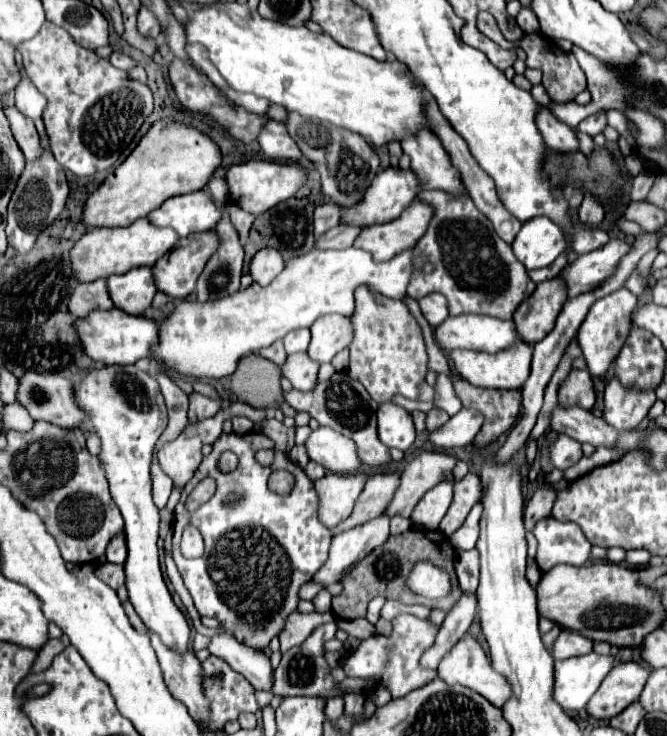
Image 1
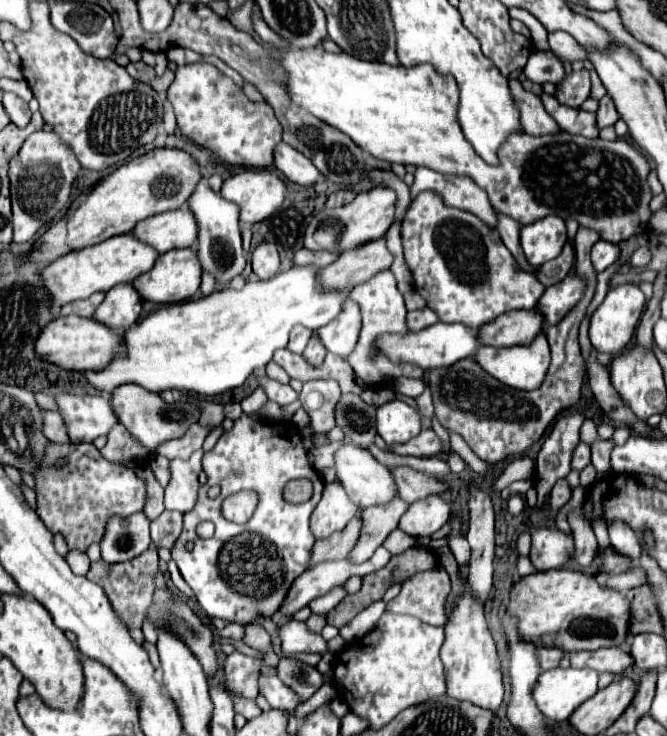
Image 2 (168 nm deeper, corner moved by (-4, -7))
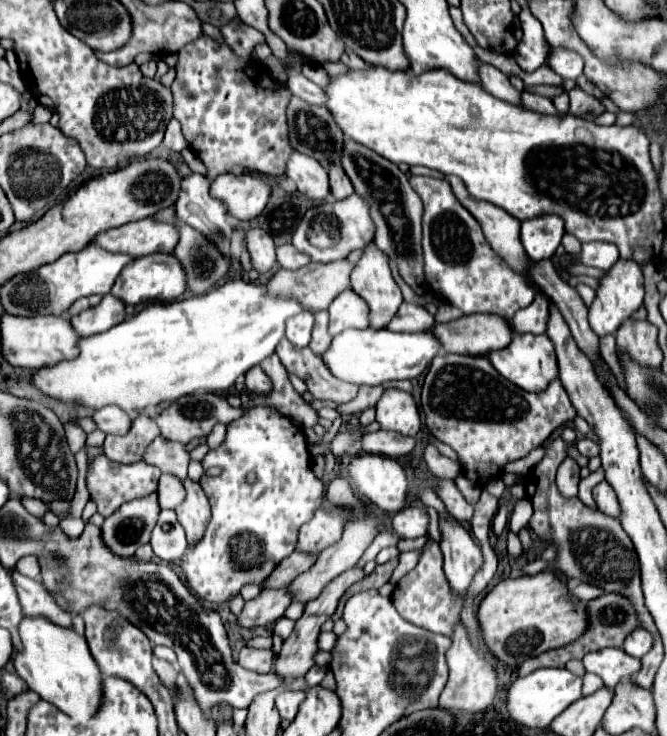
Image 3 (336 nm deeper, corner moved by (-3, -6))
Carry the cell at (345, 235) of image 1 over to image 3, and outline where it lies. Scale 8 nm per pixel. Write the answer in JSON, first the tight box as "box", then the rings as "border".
{"box":[277,244,311,270],"border":[[[283,244],[283,246],[279,246],[279,248],[277,248],[277,262],[281,264],[281,268],[297,270],[297,268],[301,268],[301,266],[309,264],[311,260],[309,260],[305,254],[297,252],[293,244]]]}

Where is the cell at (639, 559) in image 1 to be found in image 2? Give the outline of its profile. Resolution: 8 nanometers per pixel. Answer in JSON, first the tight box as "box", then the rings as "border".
{"box":[608,523,640,561],"border":[[[616,523],[608,527],[608,533],[610,533],[612,549],[616,553],[628,557],[630,561],[640,561],[640,545],[636,543],[636,537],[632,535],[632,531],[624,527],[624,523]]]}

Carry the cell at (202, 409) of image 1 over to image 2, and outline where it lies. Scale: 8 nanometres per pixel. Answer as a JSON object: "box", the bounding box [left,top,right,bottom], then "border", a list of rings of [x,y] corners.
{"box":[158,423,212,459],"border":[[[194,423],[178,441],[168,441],[168,443],[160,445],[158,453],[168,459],[188,459],[196,449],[202,447],[202,443],[210,431],[212,431],[210,427]]]}

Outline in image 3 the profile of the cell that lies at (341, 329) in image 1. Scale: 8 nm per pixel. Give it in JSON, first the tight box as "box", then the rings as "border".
{"box":[329,288,369,336],"border":[[[351,288],[343,290],[329,306],[329,334],[335,336],[345,328],[369,328],[369,306]]]}

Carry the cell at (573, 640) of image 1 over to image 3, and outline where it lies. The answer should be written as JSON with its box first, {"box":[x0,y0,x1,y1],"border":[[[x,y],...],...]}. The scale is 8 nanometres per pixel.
{"box":[583,648,641,688],"border":[[[603,648],[597,652],[589,652],[583,658],[583,664],[587,672],[601,676],[607,688],[615,688],[617,682],[621,682],[623,678],[633,678],[641,668],[639,658],[633,658],[619,648]]]}

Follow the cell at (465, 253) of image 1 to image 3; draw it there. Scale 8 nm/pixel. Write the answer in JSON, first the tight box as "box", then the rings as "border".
{"box":[409,176,535,320],"border":[[[411,176],[409,182],[425,204],[423,258],[427,286],[463,310],[463,314],[487,312],[509,320],[517,310],[529,306],[535,290],[491,250],[479,222],[459,204],[449,182],[429,176]]]}

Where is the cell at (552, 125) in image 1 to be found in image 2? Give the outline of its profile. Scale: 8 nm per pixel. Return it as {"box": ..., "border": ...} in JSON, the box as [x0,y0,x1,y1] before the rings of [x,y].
{"box":[510,81,560,137],"border":[[[510,81],[510,89],[516,99],[516,105],[520,107],[520,121],[524,123],[524,131],[528,131],[528,135],[538,137],[560,133],[558,123],[546,113],[538,95],[524,91],[520,81]]]}

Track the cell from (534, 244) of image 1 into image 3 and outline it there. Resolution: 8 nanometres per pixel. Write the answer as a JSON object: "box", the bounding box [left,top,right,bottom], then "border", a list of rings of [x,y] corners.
{"box":[521,214,565,262],"border":[[[541,214],[539,218],[529,218],[529,220],[521,222],[521,242],[523,242],[525,252],[529,254],[529,258],[535,260],[535,262],[551,258],[555,254],[557,246],[561,244],[563,234],[565,234],[563,218],[557,216],[557,214]]]}

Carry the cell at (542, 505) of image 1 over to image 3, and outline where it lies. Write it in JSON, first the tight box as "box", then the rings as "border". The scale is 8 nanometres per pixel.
{"box":[557,458,579,496],"border":[[[565,458],[557,470],[557,486],[563,496],[577,496],[579,464],[573,458]]]}

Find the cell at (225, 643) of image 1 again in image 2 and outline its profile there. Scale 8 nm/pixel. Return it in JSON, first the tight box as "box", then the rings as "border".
{"box":[258,669,300,713],"border":[[[266,669],[260,671],[258,691],[274,709],[288,709],[294,713],[294,707],[300,703],[300,699],[296,699],[296,693],[284,683],[280,683],[278,675],[268,675]]]}

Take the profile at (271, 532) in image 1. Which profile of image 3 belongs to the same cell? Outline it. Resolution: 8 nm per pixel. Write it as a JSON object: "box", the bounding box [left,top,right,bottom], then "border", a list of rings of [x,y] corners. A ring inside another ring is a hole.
{"box":[181,406,325,604],"border":[[[255,406],[227,426],[225,442],[219,448],[209,450],[201,462],[205,470],[213,466],[221,468],[221,474],[205,474],[199,482],[211,502],[213,516],[203,540],[197,546],[187,548],[183,556],[181,568],[187,576],[193,594],[211,604],[227,602],[247,582],[261,584],[263,578],[267,578],[267,574],[271,574],[271,570],[275,570],[275,566],[295,550],[299,528],[305,524],[305,520],[313,518],[315,510],[323,502],[325,492],[323,482],[313,474],[309,462],[311,458],[307,452],[307,438],[303,430],[297,428],[273,406]],[[249,474],[255,476],[253,482],[247,480]]]}

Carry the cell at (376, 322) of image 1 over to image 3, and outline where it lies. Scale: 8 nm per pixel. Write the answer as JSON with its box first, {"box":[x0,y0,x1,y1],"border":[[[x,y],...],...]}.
{"box":[351,242,403,328],"border":[[[375,242],[363,250],[363,256],[355,264],[355,270],[351,272],[351,288],[369,304],[373,328],[385,328],[403,302],[401,290],[391,276],[389,258],[375,246]]]}

